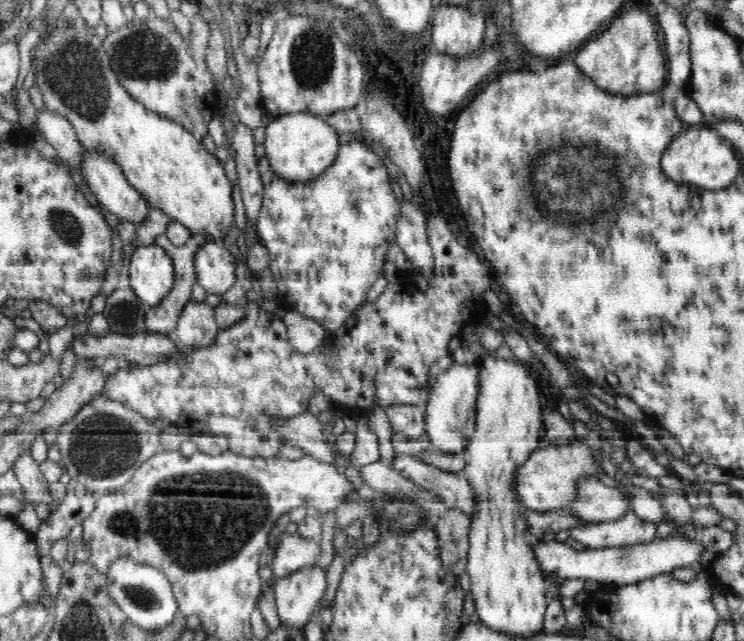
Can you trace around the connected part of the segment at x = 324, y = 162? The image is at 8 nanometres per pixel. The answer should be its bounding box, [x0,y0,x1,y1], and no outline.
[265,113,343,183]

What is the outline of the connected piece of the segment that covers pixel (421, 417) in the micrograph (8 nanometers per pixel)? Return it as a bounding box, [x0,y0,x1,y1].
[385,405,426,440]

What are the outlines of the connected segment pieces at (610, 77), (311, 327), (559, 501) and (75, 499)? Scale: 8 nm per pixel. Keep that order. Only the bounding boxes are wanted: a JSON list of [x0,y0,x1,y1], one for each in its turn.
[[576,8,666,95],[282,310,326,354],[514,438,600,511],[35,431,161,585]]

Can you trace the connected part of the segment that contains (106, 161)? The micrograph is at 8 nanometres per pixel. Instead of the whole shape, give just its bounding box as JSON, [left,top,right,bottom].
[82,150,150,224]

